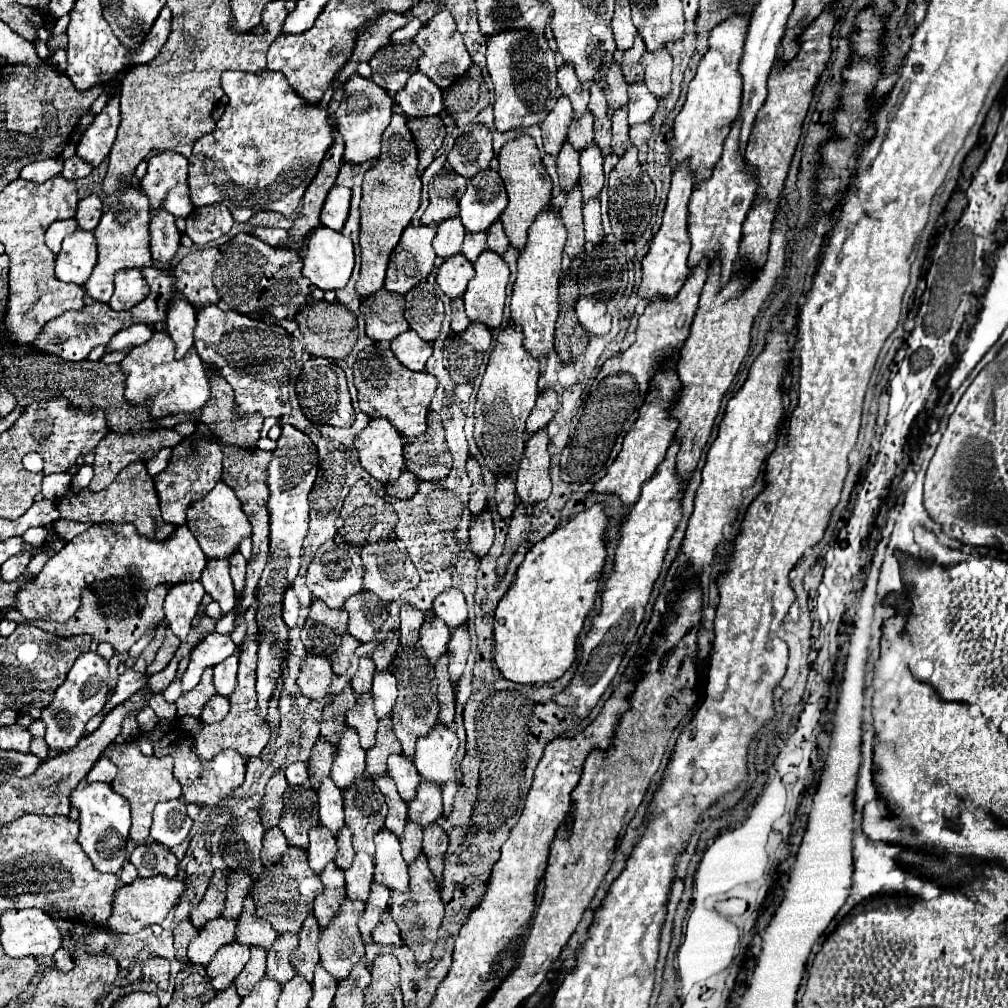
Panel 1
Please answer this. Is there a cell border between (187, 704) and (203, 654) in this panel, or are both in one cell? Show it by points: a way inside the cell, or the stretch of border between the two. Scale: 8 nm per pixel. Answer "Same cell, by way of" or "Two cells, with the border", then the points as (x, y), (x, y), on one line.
Two cells, with the border (183, 693), (193, 690), (200, 683), (202, 674), (206, 671), (206, 668), (213, 667)

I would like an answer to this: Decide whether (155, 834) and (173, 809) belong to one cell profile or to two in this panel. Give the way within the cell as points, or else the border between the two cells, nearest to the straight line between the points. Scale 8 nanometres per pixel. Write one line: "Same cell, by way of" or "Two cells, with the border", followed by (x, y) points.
Same cell, by way of (160, 817)

